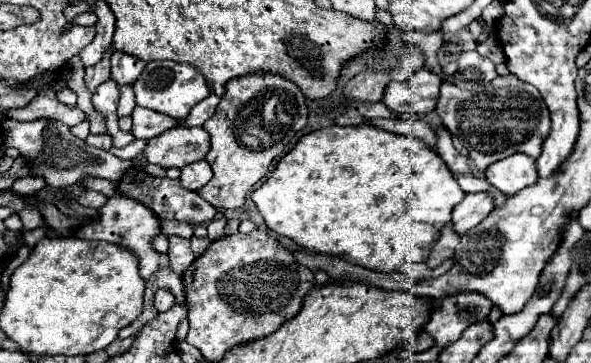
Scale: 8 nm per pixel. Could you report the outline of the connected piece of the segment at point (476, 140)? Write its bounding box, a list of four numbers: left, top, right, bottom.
[437,75,551,171]

